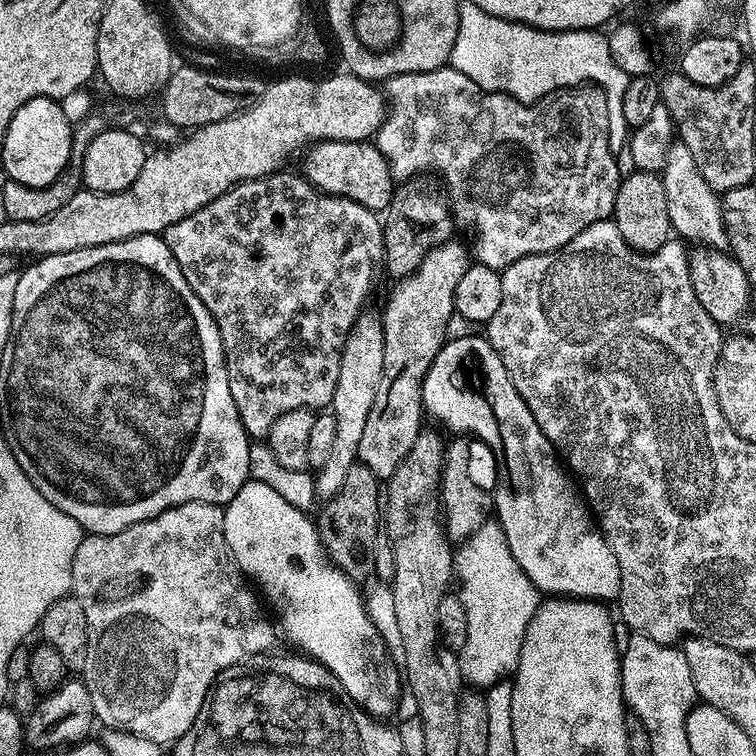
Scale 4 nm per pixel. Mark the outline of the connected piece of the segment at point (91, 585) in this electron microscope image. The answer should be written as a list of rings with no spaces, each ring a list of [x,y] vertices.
[[[186,502],[177,508],[171,508],[158,514],[146,522],[138,522],[118,534],[85,535],[78,546],[78,551],[74,554],[71,595],[76,596],[78,602],[82,602],[82,611],[86,614],[88,649],[82,679],[84,685],[90,690],[90,702],[94,702],[94,714],[97,721],[101,725],[104,723],[109,724],[112,728],[117,728],[120,731],[117,733],[131,734],[133,737],[158,742],[163,746],[175,745],[176,741],[182,738],[182,734],[186,734],[186,730],[190,730],[190,726],[194,722],[194,718],[198,718],[198,710],[202,710],[202,702],[212,688],[212,683],[216,681],[216,675],[219,672],[235,664],[245,663],[249,658],[256,658],[267,653],[271,649],[268,647],[276,640],[277,629],[274,624],[274,629],[272,629],[272,624],[268,621],[267,614],[264,613],[265,605],[262,603],[261,597],[246,583],[245,577],[226,546],[224,508],[219,504]]]

